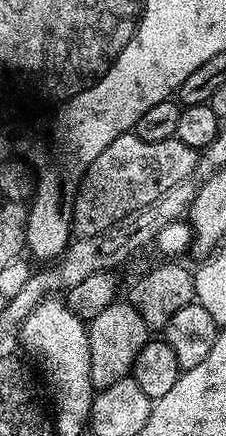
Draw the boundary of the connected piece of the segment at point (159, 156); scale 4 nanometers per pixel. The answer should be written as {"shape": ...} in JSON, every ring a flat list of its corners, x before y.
{"shape":[[134,132,119,134,114,144,110,144,110,148,106,148,106,152,102,152,102,156,94,160,94,164,90,164,90,168,84,173,84,179,80,181,80,190,76,194,76,203,72,209,73,235,76,238,85,238,86,236,98,236,98,232,106,232,106,228,118,224,134,211,146,208,154,200,158,200,162,192,170,192,174,184,185,182,187,178,193,177,197,170,197,150,182,144,177,137,151,142,142,140]]}

